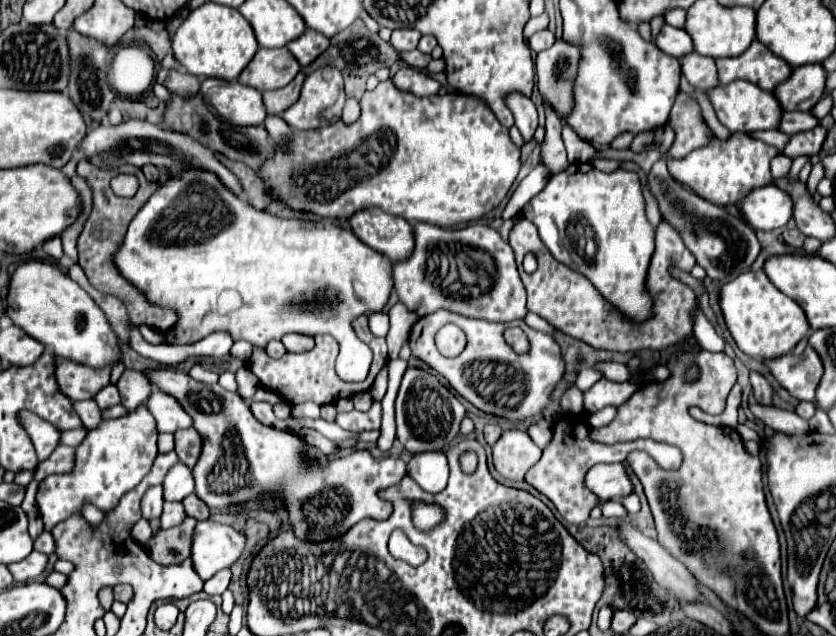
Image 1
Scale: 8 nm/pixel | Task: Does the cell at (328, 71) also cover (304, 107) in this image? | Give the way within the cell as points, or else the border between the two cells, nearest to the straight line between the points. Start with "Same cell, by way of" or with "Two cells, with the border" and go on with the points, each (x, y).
Same cell, by way of (331, 91)

